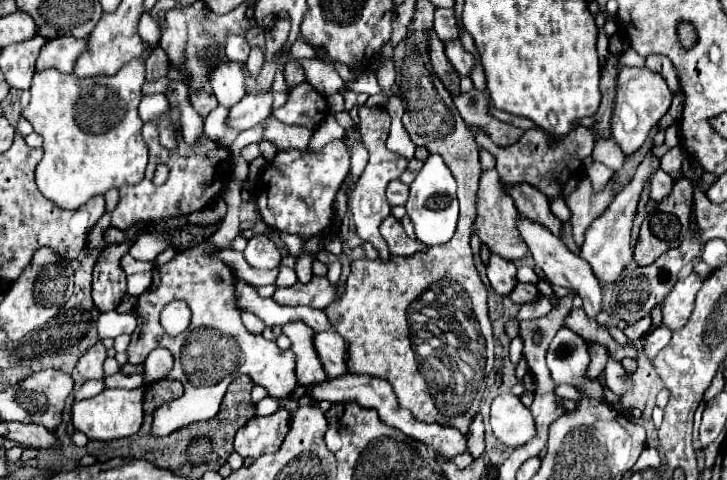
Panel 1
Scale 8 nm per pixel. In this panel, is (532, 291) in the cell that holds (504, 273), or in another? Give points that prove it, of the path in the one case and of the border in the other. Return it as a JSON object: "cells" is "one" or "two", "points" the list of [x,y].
{"cells":"two","points":[[508,297],[513,292],[514,286],[516,286],[518,282]]}

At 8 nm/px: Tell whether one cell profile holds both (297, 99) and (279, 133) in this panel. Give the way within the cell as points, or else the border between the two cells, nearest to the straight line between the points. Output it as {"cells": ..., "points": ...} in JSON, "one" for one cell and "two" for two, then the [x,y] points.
{"cells":"two","points":[[271,117],[277,118],[284,124],[298,125],[313,131]]}

